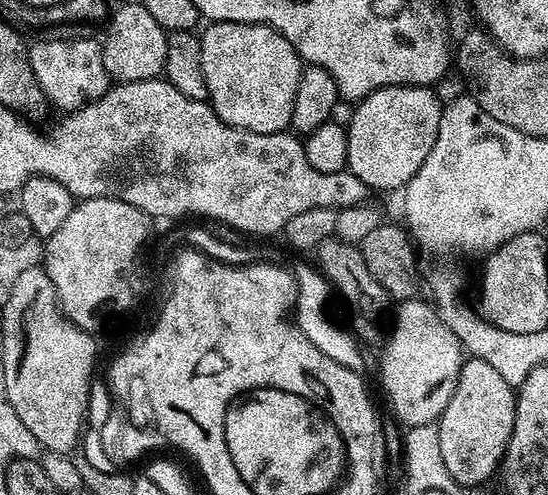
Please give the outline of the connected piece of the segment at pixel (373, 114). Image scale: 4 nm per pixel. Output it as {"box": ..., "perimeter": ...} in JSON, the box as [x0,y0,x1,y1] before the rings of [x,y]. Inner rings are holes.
{"box":[346,87,444,191],"perimeter":[[[378,87],[372,95],[354,104],[351,120],[346,120],[349,153],[347,170],[353,172],[368,189],[391,191],[394,187],[406,188],[407,182],[415,176],[417,169],[429,157],[433,141],[437,141],[437,129],[441,125],[444,104],[434,95],[431,87]]]}

